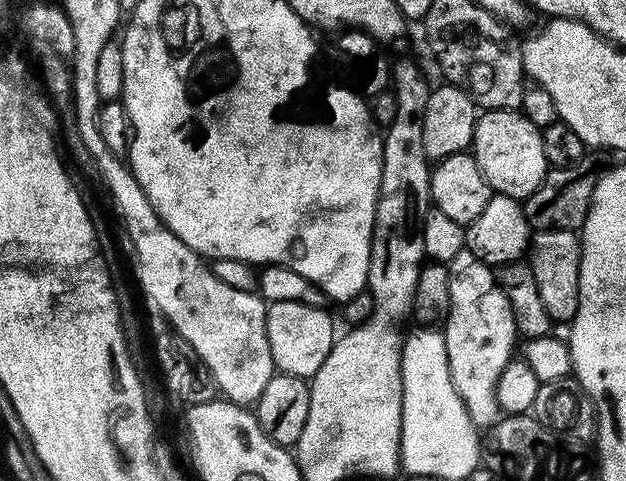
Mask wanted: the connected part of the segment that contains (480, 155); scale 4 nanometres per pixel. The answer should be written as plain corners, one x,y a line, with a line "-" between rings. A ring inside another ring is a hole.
491,109
483,112
474,123
472,156
480,167
484,179
495,194
525,199
540,187
548,172
542,129
538,128
522,111

